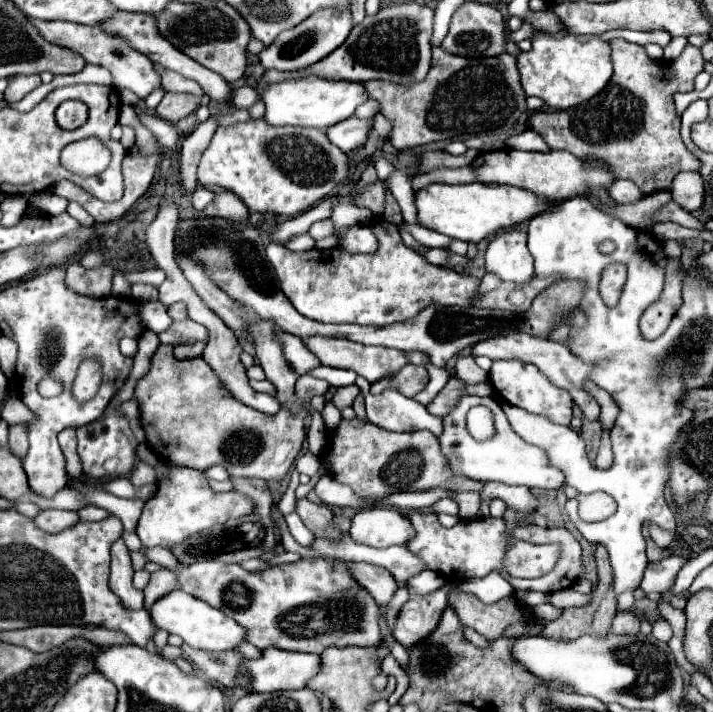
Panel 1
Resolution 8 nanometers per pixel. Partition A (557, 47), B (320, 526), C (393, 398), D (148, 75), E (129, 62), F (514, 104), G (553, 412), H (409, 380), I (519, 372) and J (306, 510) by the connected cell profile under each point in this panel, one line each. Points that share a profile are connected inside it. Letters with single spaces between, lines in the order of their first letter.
A
B J
C
D E
F
G I
H

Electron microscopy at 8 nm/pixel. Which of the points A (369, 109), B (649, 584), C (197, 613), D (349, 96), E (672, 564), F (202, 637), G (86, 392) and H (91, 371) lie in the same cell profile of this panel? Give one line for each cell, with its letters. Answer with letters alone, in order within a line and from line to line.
A
B E
C F
D
G H

